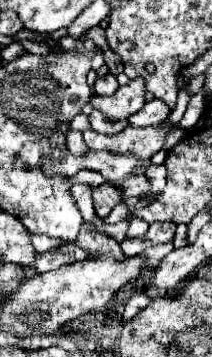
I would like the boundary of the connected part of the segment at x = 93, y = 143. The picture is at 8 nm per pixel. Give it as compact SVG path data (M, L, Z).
M163 120L161 124L155 126L145 126L145 128L133 128L127 126L123 132L115 136L99 134L95 130L85 130L83 138L89 150L109 150L109 152L133 152L143 160L149 160L153 154L157 154L167 136L179 130L179 122L169 122Z

